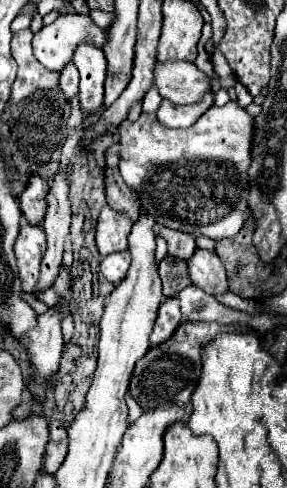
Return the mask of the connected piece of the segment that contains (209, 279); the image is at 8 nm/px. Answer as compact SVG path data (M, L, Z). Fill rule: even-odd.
M197 249L187 265L189 265L191 283L195 287L203 289L209 295L221 295L227 291L225 267L215 253L207 249Z

